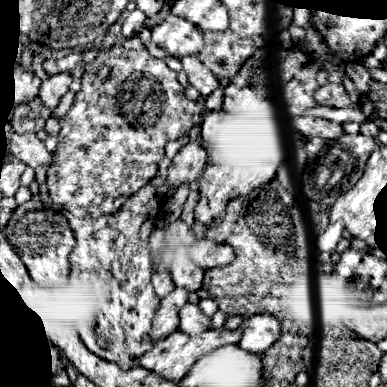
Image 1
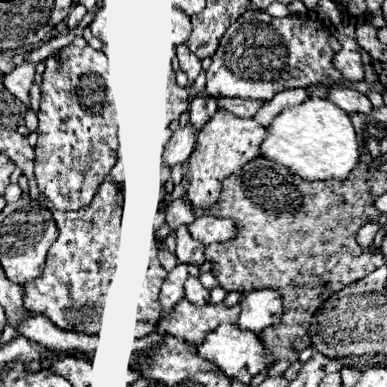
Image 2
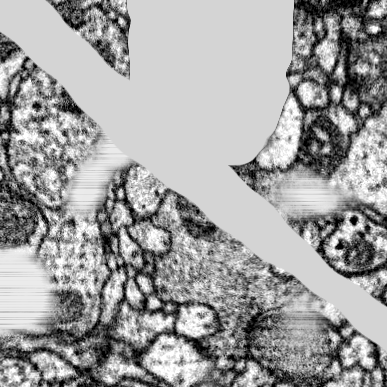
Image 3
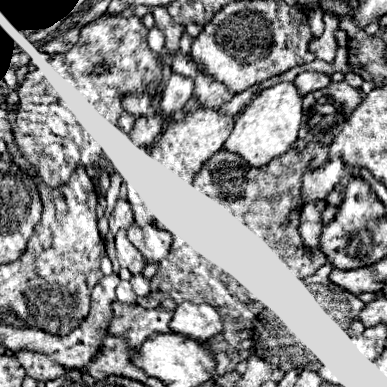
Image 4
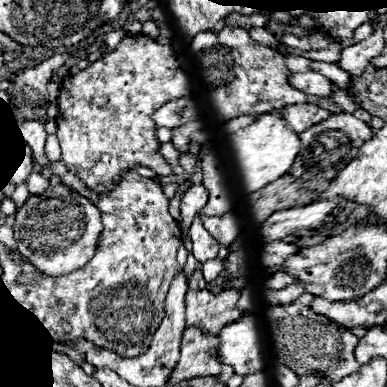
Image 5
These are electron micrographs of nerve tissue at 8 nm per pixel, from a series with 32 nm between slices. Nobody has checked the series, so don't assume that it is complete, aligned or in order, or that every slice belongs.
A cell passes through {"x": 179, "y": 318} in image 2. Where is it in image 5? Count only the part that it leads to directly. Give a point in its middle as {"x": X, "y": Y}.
{"x": 213, "y": 312}

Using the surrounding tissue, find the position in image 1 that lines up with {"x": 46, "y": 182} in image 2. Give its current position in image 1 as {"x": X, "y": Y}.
{"x": 59, "y": 187}

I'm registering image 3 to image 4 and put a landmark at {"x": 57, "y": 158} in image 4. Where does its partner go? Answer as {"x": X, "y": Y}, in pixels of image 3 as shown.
{"x": 56, "y": 182}

